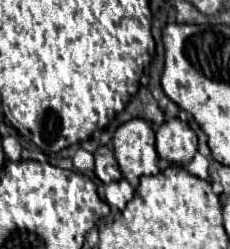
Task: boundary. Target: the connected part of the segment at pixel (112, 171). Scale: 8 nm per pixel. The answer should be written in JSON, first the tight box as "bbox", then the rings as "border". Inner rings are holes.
{"bbox":[93,147,121,183],"border":[[[99,147],[93,155],[95,155],[95,175],[97,175],[97,179],[101,179],[103,183],[111,183],[111,181],[121,179],[119,165],[117,165],[115,155],[109,147]]]}

